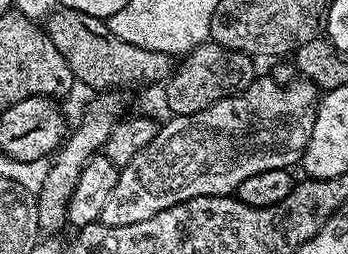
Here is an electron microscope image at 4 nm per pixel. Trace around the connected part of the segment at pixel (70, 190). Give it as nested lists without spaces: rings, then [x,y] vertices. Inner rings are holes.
[[[100,93],[96,100],[88,107],[88,112],[80,119],[76,128],[71,128],[70,134],[65,138],[62,146],[55,152],[51,160],[52,168],[44,175],[44,184],[38,187],[36,201],[36,216],[40,222],[40,231],[44,233],[56,233],[60,226],[65,226],[68,217],[68,198],[74,193],[74,189],[80,180],[82,169],[86,161],[103,148],[106,137],[110,137],[110,129],[120,122],[120,99],[116,93]]]

